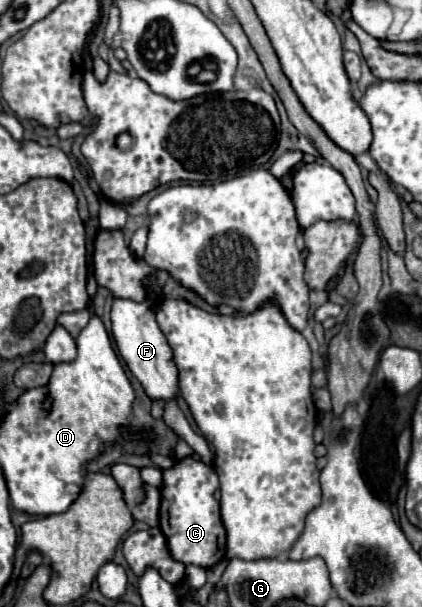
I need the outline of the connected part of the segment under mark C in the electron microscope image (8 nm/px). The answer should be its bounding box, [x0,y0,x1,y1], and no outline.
[159,458,225,568]

